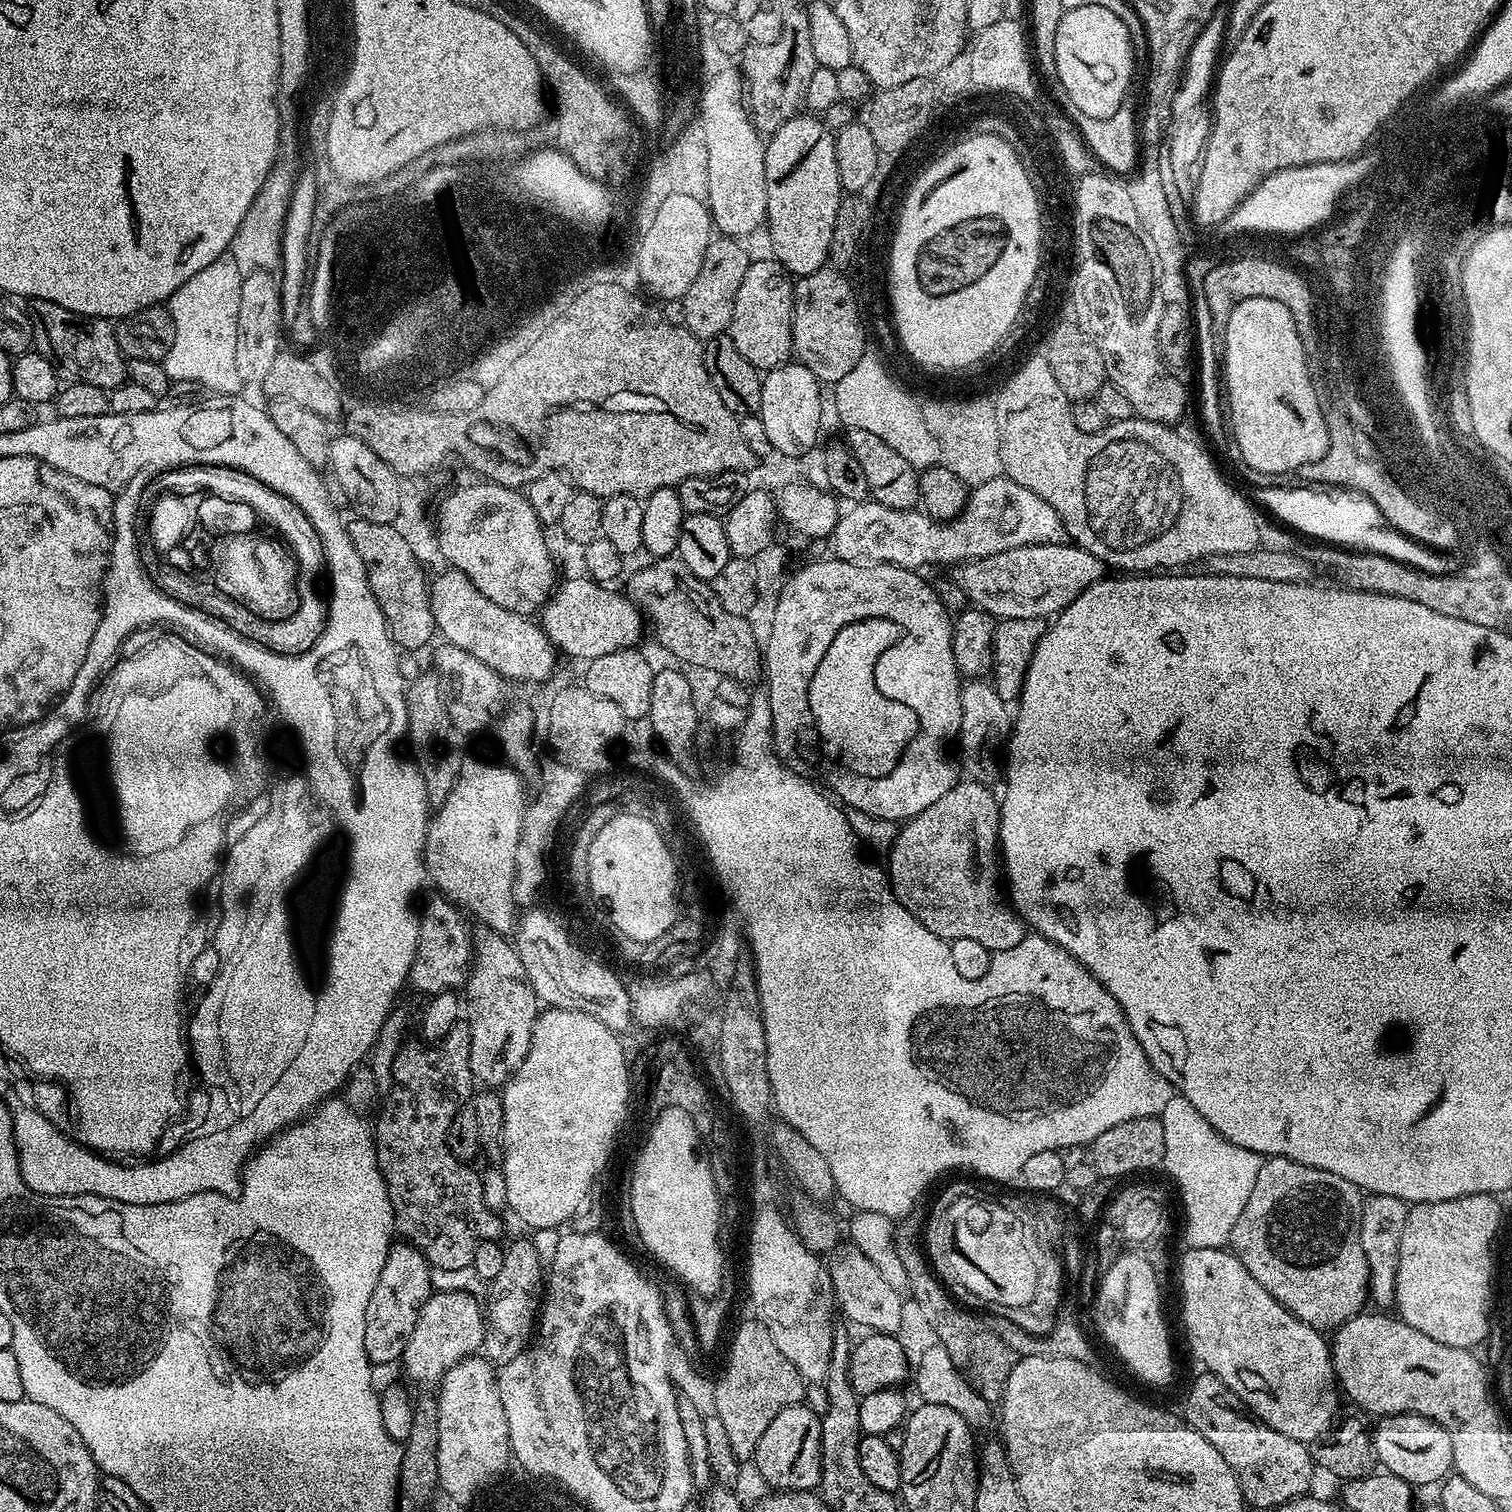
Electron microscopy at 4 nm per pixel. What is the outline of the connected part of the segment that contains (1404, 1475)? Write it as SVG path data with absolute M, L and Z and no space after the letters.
M1403 1412L1397 1416L1385 1416L1375 1421L1371 1429L1372 1450L1378 1464L1383 1471L1390 1476L1397 1476L1413 1486L1419 1484L1439 1485L1453 1471L1452 1459L1454 1458L1454 1446L1450 1442L1450 1434L1438 1422L1434 1422L1425 1416L1415 1416L1413 1412Z

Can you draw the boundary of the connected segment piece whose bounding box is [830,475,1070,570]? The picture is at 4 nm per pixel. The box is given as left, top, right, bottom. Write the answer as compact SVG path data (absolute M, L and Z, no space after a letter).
M999 476L993 480L987 480L981 484L975 485L969 491L968 501L960 515L954 517L953 520L941 522L933 520L927 512L923 510L913 510L911 508L891 508L890 506L882 506L876 500L868 498L863 502L853 503L851 507L839 517L836 528L830 535L830 543L837 557L841 560L850 560L853 562L871 562L873 564L897 564L899 568L906 568L909 570L924 570L927 564L948 564L947 566L955 566L963 564L969 560L981 560L990 554L1002 554L1002 550L1014 550L1015 548L1029 548L1032 544L1067 544L1069 543L1068 531L1062 522L1062 518L1058 514L1058 510L1054 510L1054 506L1050 506L1050 502L1046 502L1042 498L1038 498L1038 494L1034 494L1034 490L1026 490L1026 486L1018 486L1018 482L1014 482L1009 476Z

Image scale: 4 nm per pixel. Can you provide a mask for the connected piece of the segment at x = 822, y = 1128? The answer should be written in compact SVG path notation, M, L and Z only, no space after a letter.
M753 695L746 713L747 727L744 728L743 740L740 743L740 756L744 761L741 763L738 774L731 776L731 778L726 778L722 784L716 785L716 787L695 789L694 786L690 786L678 774L678 767L671 759L663 758L664 760L660 760L656 764L657 774L655 775L661 781L675 785L676 788L684 788L684 796L688 796L688 804L692 804L692 812L696 812L696 820L700 820L700 832L704 832L704 840L707 840L708 848L712 849L712 856L716 856L716 868L724 868L724 876L728 876L728 884L732 884L732 893L738 898L740 909L743 909L744 916L747 916L748 923L751 925L756 953L761 960L760 980L764 983L761 987L761 992L764 994L765 1006L762 1022L764 1023L764 1033L766 1034L766 1070L770 1074L772 1102L775 1111L780 1111L780 1114L778 1114L779 1119L792 1126L794 1130L800 1131L805 1136L806 1141L810 1142L810 1145L819 1150L822 1156L826 1158L836 1183L835 1191L840 1196L841 1194L844 1195L853 1204L853 1209L861 1212L877 1212L883 1216L893 1218L903 1218L917 1207L916 1199L943 1172L952 1172L955 1168L965 1168L966 1171L977 1172L978 1175L985 1176L988 1180L1015 1181L1020 1175L1022 1165L1029 1160L1030 1154L1039 1154L1041 1150L1060 1152L1065 1150L1064 1148L1076 1148L1079 1144L1088 1146L1098 1138L1098 1134L1106 1134L1106 1130L1110 1130L1110 1126L1118 1126L1118 1122L1130 1122L1134 1118L1150 1118L1151 1116L1158 1118L1161 1116L1166 1110L1166 1102L1170 1102L1170 1098L1174 1094L1172 1084L1166 1078L1162 1078L1162 1074L1158 1074L1154 1070L1154 1066L1146 1058L1142 1046L1134 1038L1134 1034L1124 1017L1124 1012L1118 1006L1115 998L1069 952L1062 950L1054 942L1045 939L1044 936L1028 934L1025 935L1024 940L1018 946L1012 946L1010 950L993 952L990 970L986 970L986 974L982 978L977 980L962 978L962 974L958 974L958 970L954 970L954 958L950 958L949 941L940 940L938 934L930 934L930 930L926 930L926 926L922 926L922 922L918 922L918 918L914 914L910 914L910 910L906 910L906 906L900 904L899 900L896 899L896 893L892 891L891 887L886 886L885 873L881 869L879 872L878 869L871 868L868 865L867 858L860 853L862 844L861 841L856 839L854 830L850 826L848 812L844 808L836 812L835 808L829 807L827 800L816 795L816 792L813 792L812 788L804 784L804 781L798 780L795 776L789 776L788 772L784 772L784 769L780 768L776 760L772 758L772 755L769 755L769 747L766 746L766 742L772 737L772 715L770 714L767 695Z

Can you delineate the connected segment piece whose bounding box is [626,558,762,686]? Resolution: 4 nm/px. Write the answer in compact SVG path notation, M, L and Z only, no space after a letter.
M656 558L648 564L645 568L640 568L632 577L628 580L628 588L626 587L626 592L631 599L635 600L637 605L646 613L647 619L650 621L650 628L652 628L656 633L654 633L654 639L656 642L660 643L662 646L670 650L676 657L681 660L683 665L693 664L694 666L704 666L707 669L716 670L718 674L727 678L729 680L734 680L738 685L751 685L751 680L761 679L762 676L762 644L756 641L756 632L752 629L751 619L734 614L730 610L726 610L722 606L720 599L716 597L715 592L712 591L711 583L700 580L696 576L690 574L688 567L682 563L678 558Z

